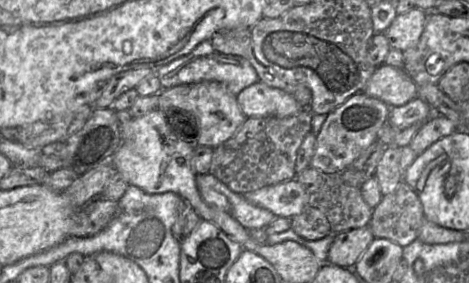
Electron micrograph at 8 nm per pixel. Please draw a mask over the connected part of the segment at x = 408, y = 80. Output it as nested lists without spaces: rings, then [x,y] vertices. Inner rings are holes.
[[[378,66],[363,92],[390,107],[401,106],[418,96],[418,86],[403,67]]]

